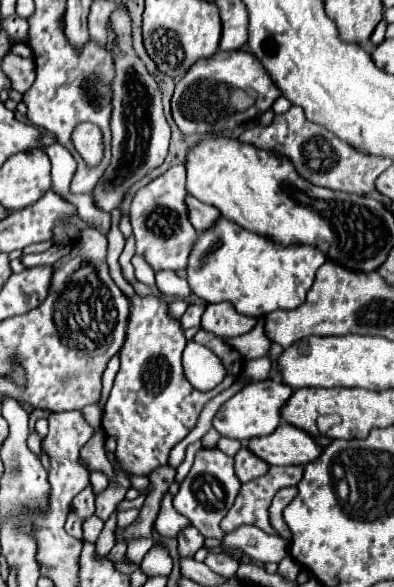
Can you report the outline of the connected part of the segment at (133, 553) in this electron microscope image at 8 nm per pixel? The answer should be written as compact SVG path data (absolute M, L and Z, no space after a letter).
M136 539L134 543L130 541L128 551L126 551L126 557L128 557L130 561L134 561L136 565L140 565L142 557L150 551L150 547L152 547L152 541L150 541L150 539Z

